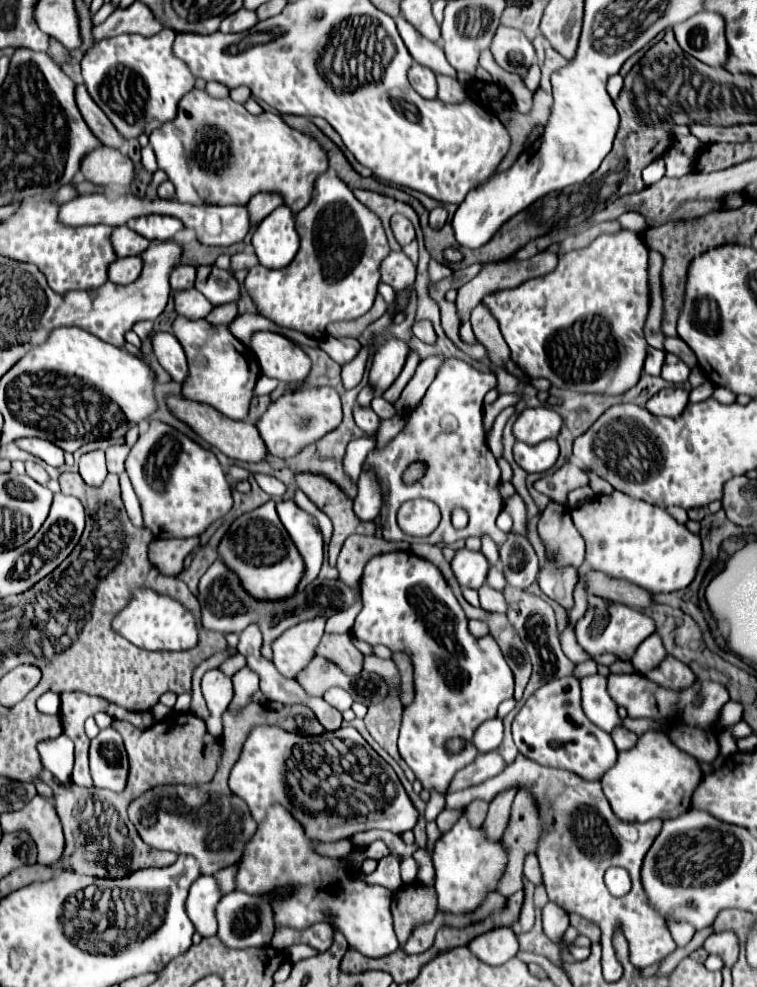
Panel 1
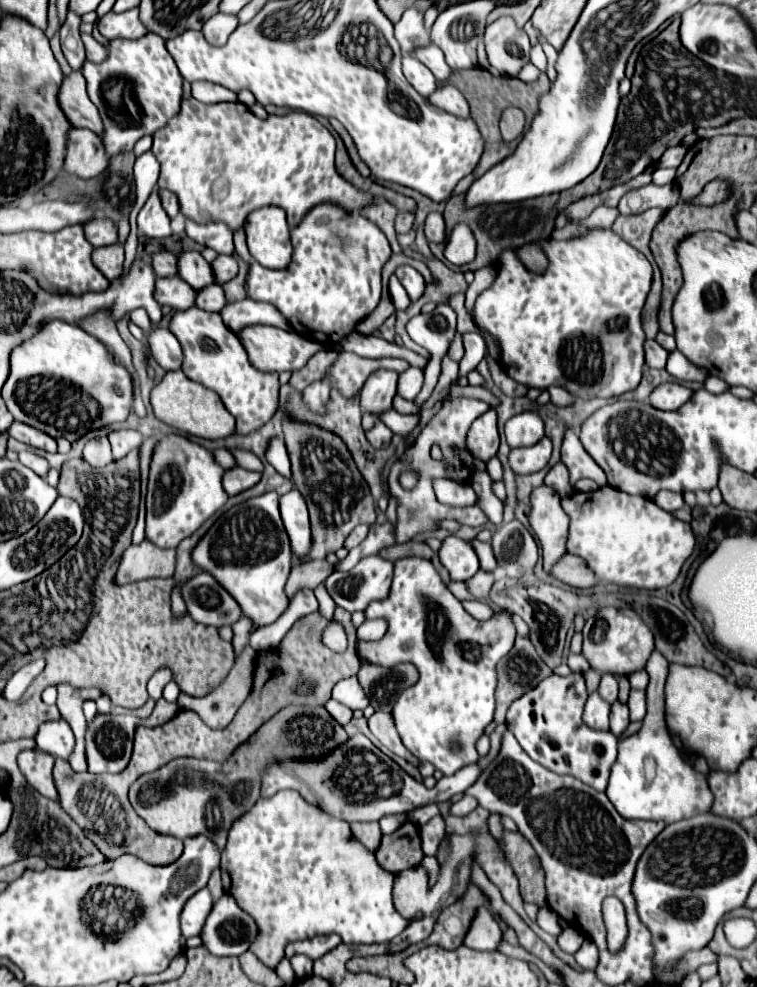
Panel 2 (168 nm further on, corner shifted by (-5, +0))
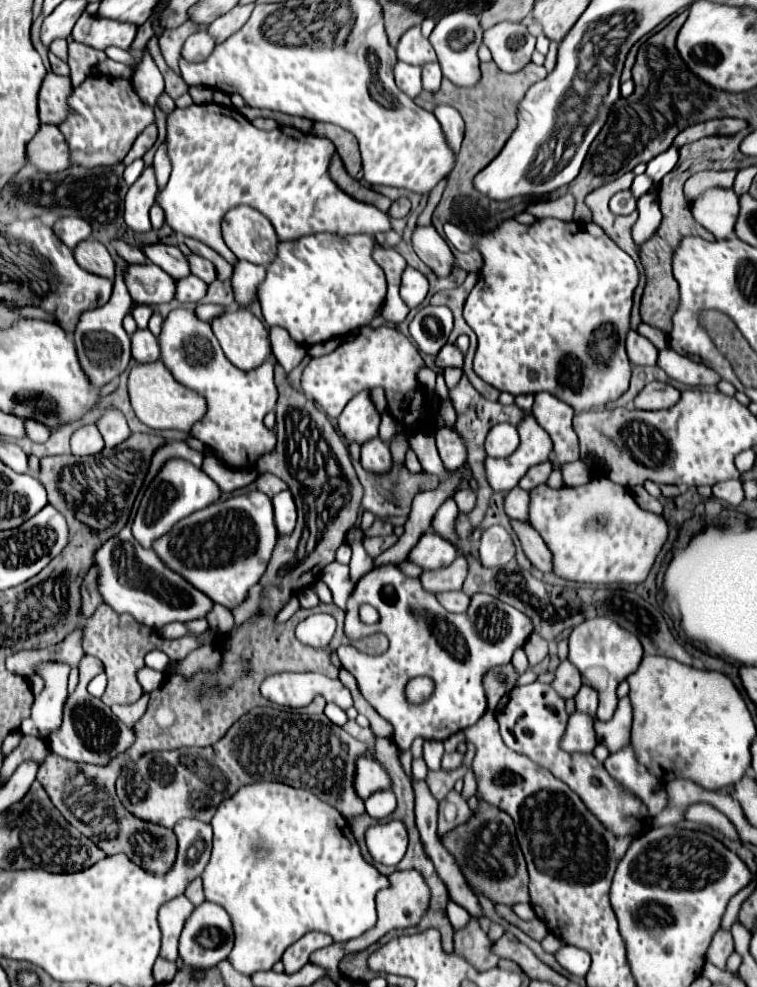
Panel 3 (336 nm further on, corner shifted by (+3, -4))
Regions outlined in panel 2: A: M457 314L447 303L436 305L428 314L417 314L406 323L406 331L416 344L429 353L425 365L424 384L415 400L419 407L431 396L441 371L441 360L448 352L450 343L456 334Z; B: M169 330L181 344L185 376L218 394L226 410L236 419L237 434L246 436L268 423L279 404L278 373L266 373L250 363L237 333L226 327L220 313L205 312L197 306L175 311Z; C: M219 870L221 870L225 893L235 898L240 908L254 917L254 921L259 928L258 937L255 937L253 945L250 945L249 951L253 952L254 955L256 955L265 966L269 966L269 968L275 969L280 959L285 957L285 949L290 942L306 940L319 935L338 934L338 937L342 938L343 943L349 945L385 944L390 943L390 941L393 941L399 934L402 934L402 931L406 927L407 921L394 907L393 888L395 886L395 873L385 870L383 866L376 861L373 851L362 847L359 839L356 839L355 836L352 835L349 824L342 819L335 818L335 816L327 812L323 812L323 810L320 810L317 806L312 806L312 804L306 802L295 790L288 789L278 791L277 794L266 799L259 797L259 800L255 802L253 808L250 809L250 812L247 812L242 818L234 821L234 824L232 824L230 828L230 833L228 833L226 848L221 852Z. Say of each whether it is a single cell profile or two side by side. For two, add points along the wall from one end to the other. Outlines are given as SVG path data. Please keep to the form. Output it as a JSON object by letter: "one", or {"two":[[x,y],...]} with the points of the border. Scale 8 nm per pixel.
{"A":"one","B":"one","C":"one"}

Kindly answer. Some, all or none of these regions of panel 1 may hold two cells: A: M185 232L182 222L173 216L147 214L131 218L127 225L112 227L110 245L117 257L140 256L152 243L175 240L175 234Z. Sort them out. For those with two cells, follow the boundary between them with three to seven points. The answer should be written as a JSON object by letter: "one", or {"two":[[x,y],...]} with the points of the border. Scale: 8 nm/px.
{"A":{"two":[[125,225],[145,237],[151,243]]}}

